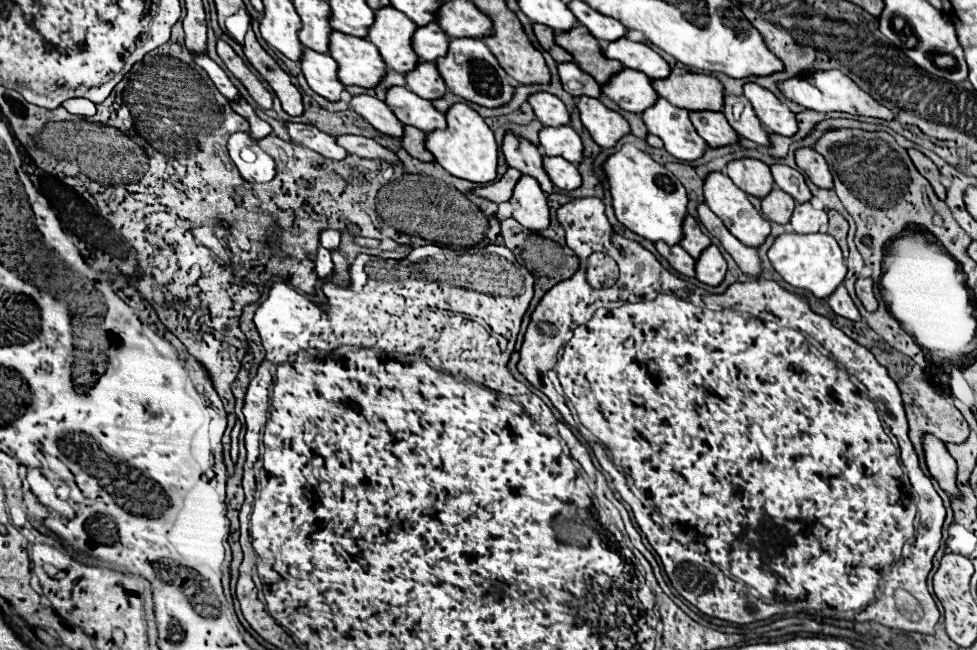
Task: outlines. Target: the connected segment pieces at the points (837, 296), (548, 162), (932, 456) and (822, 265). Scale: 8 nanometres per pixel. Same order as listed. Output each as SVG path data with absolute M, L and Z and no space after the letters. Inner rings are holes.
M844 284L828 298L828 304L830 304L830 308L834 310L834 314L838 314L838 316L842 316L842 318L846 318L846 320L852 320L852 322L860 320L860 312L858 312L858 308L854 306L852 298L848 296Z
M544 158L544 170L548 172L554 186L560 190L572 192L582 184L578 168L570 162L564 162L564 158Z
M924 434L922 448L924 448L924 460L926 460L926 468L930 472L930 478L934 478L946 494L960 498L960 490L956 486L956 462L948 454L946 444L942 440L938 440L936 436Z
M782 234L768 250L768 258L786 284L804 290L820 300L826 300L844 282L848 272L842 250L830 234Z

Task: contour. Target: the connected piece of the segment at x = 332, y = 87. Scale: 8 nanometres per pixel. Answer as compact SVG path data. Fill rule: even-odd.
M304 50L304 60L302 60L302 72L308 82L308 86L326 98L328 102L338 102L342 100L344 84L336 76L336 62L328 54L318 54L312 50Z

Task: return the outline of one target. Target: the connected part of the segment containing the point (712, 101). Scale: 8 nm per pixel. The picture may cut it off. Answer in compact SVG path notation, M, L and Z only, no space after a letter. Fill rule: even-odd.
M672 68L668 78L654 80L652 84L662 98L688 112L720 112L724 106L724 86L710 74Z

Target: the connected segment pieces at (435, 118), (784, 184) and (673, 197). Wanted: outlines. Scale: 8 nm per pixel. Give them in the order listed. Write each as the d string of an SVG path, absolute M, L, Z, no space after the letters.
M390 88L386 94L386 104L394 110L396 118L406 126L416 126L424 132L442 130L446 126L446 118L438 112L430 100L422 100L408 88Z
M774 164L772 168L772 176L774 176L774 182L778 184L778 188L782 188L784 192L788 192L796 202L810 202L812 198L812 192L810 188L806 186L804 182L804 176L800 170L794 170L790 166L784 166L784 164Z
M624 144L614 156L608 158L604 170L610 180L610 194L616 218L634 234L648 238L650 242L666 242L674 246L682 240L682 224L688 216L688 196L680 180L666 170L666 166L654 162L648 154L632 144Z

